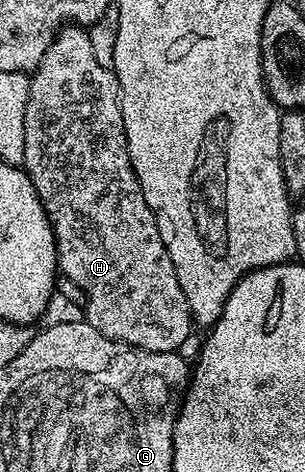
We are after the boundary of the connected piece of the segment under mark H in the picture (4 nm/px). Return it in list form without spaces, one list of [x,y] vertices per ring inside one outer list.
[[[65,26],[56,33],[56,38],[42,54],[42,62],[38,62],[36,71],[31,73],[28,81],[28,101],[26,102],[26,150],[24,151],[23,169],[28,173],[30,182],[42,202],[44,212],[52,224],[52,234],[56,239],[56,263],[61,277],[64,276],[76,288],[84,291],[82,307],[86,322],[111,340],[129,344],[151,352],[174,352],[183,349],[188,335],[194,329],[194,321],[190,314],[190,306],[186,306],[186,294],[182,294],[182,286],[178,286],[178,274],[174,274],[174,262],[170,262],[170,254],[166,254],[166,246],[162,242],[162,234],[158,230],[158,222],[154,214],[146,206],[146,198],[140,189],[138,178],[134,174],[134,166],[130,162],[130,154],[126,146],[126,134],[120,109],[120,87],[116,81],[116,73],[111,68],[102,66],[98,58],[94,58],[94,46],[91,35],[83,27]]]

